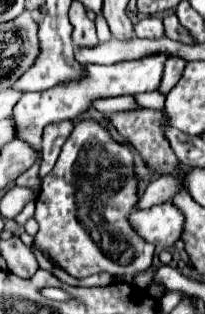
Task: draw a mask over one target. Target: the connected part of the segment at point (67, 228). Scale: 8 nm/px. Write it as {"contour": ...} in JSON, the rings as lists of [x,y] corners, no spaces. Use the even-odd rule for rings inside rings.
{"contour":[[[83,119],[75,125],[73,133],[65,141],[57,165],[43,177],[41,193],[37,197],[35,219],[39,233],[35,245],[47,251],[47,257],[57,261],[69,275],[87,277],[93,273],[109,275],[139,275],[151,269],[155,247],[141,241],[127,223],[127,215],[137,203],[137,181],[133,177],[133,151],[127,145],[111,139],[105,127],[93,119]]]}

